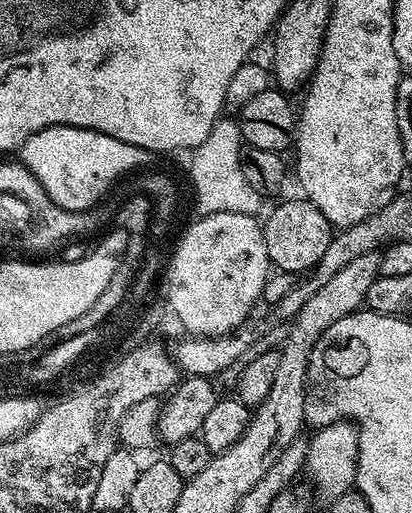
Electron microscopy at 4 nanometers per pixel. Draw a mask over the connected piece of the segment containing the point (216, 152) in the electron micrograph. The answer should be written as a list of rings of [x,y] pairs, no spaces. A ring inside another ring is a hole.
[[[223,116],[216,124],[212,124],[212,132],[208,132],[208,140],[204,140],[199,146],[194,147],[189,155],[190,166],[195,178],[202,183],[198,195],[202,200],[201,209],[220,210],[221,212],[240,212],[241,214],[259,213],[258,209],[264,205],[262,195],[248,184],[242,171],[242,133],[237,121],[233,117]]]

